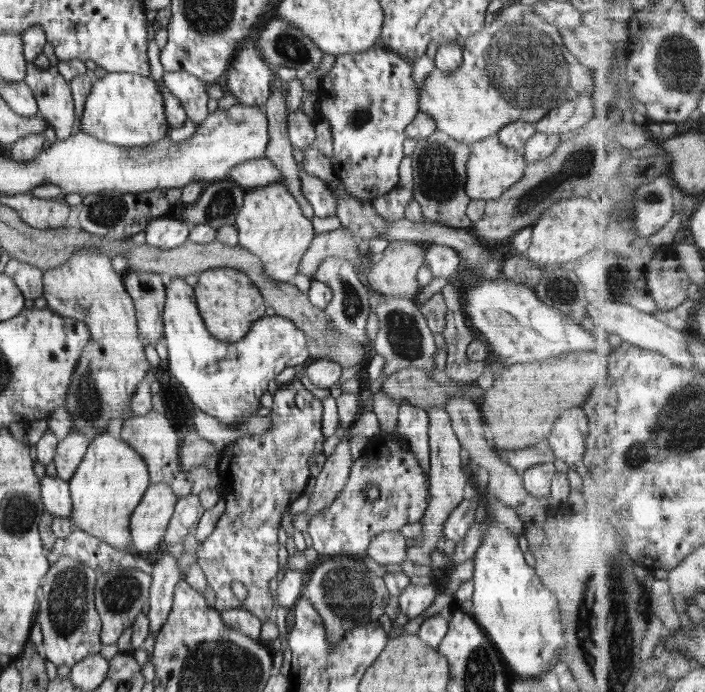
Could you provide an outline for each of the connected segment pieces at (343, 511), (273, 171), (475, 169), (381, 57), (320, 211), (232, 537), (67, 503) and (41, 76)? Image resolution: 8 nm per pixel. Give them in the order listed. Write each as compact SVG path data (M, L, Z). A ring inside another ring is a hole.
M383 432L368 442L362 457L352 463L352 470L344 485L344 488L338 492L329 506L318 511L318 515L314 515L309 519L308 534L312 538L312 546L319 554L328 554L328 556L336 557L338 555L366 555L370 539L384 531L398 531L404 524L414 524L420 522L423 513L427 508L428 497L428 479L424 467L420 465L418 457L412 452L410 445L401 439L401 436L394 436L392 433ZM366 483L376 483L380 487L380 498L370 503L362 490Z
M266 157L234 166L230 170L228 178L247 189L268 186L268 184L276 184L276 182L285 184L282 180L282 171Z
M496 134L470 144L470 158L466 165L468 180L464 191L471 199L485 201L500 198L506 190L523 178L527 167L523 153L502 145Z
M380 45L357 53L340 53L328 74L320 80L320 115L329 123L332 133L334 172L342 180L352 198L364 198L373 202L398 186L398 171L405 157L404 139L406 127L419 110L419 94L412 77L412 61L383 48Z
M302 166L298 167L298 174L300 174L302 192L312 205L314 216L326 218L326 216L336 215L338 203L328 185L318 176L309 174Z
M300 376L290 380L287 384L278 386L273 393L274 405L270 411L270 430L265 434L246 434L234 444L226 446L220 453L217 472L224 488L226 510L222 512L216 527L207 539L202 541L198 552L198 564L206 575L207 586L215 592L216 602L214 608L217 611L226 609L244 609L254 614L263 623L274 614L276 605L268 590L268 584L272 578L279 576L278 568L278 528L282 522L284 512L302 494L305 493L308 481L311 479L308 461L310 456L323 452L322 443L325 441L322 432L323 400L318 400L310 390L306 390ZM232 582L242 582L247 588L247 595L243 602L235 598L232 592Z
M44 475L40 485L41 502L54 517L71 517L72 502L69 484L60 477Z
M26 62L24 82L38 103L39 115L53 126L58 141L76 131L77 116L71 88L56 67L41 69L34 62Z

